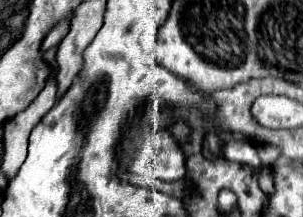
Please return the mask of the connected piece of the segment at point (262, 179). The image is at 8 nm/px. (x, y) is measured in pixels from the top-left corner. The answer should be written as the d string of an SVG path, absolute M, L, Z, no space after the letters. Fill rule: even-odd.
M263 165L263 169L259 171L259 187L261 187L261 191L271 199L273 197L273 193L275 193L275 185L273 185L273 167L267 167L267 165Z

